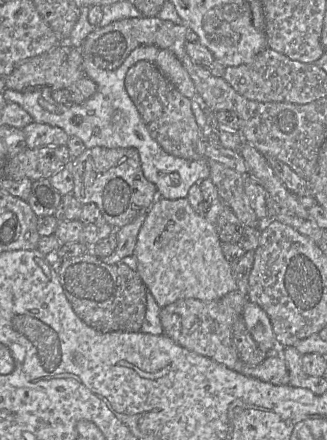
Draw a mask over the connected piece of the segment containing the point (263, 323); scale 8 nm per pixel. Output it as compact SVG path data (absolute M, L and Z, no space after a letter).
M247 301L241 318L261 350L267 353L277 353L278 344L272 324L268 315L261 307L251 301Z

